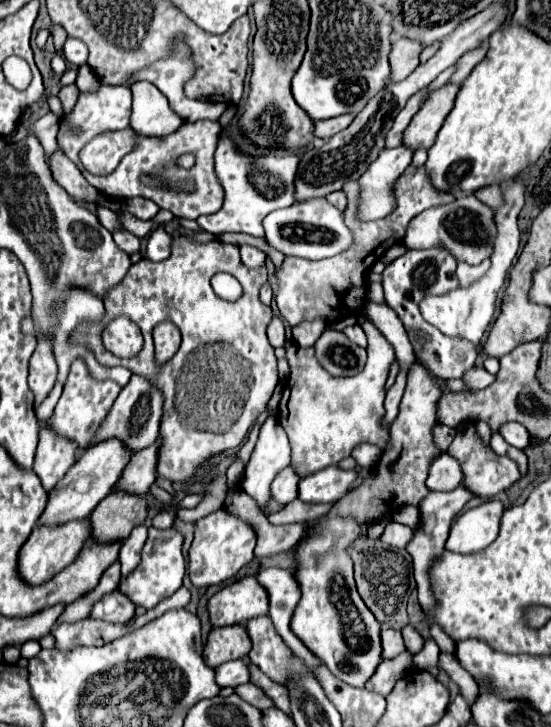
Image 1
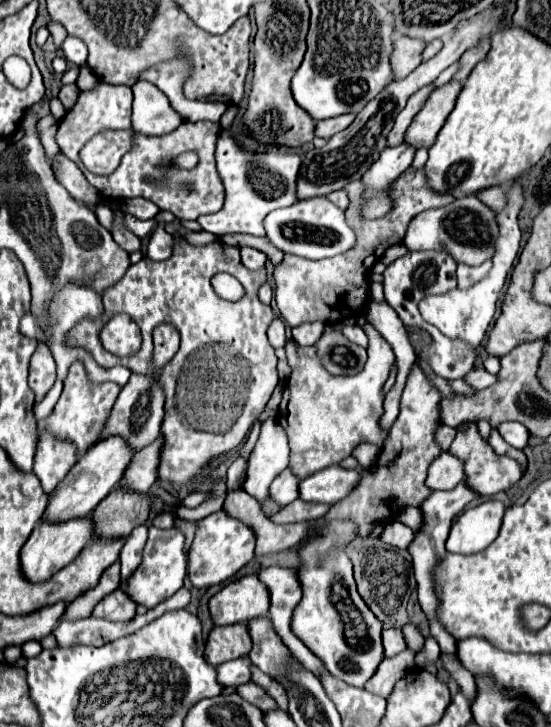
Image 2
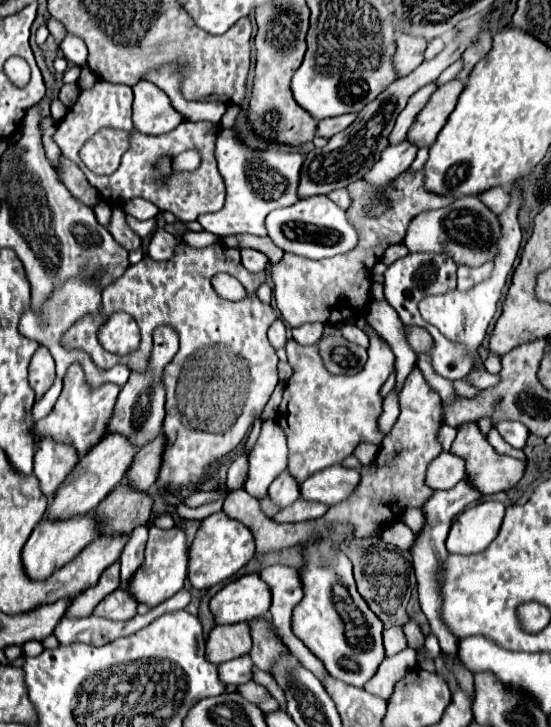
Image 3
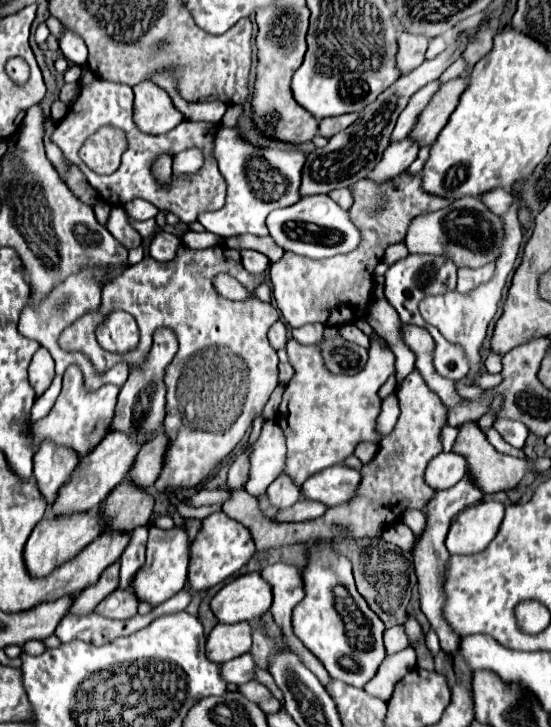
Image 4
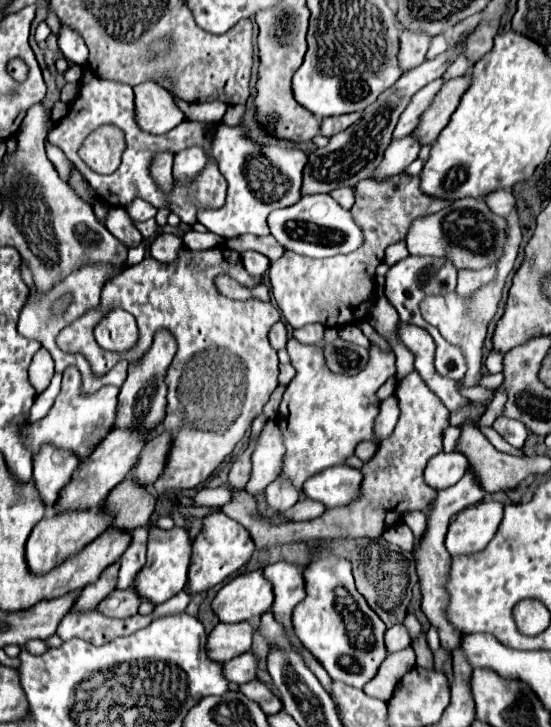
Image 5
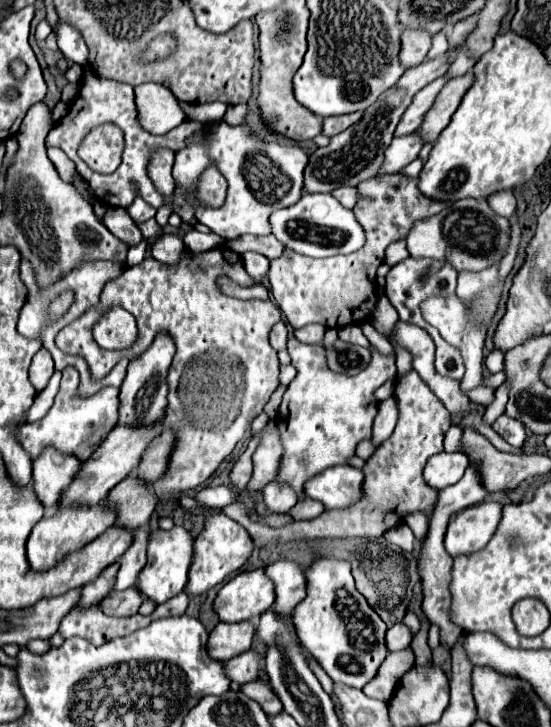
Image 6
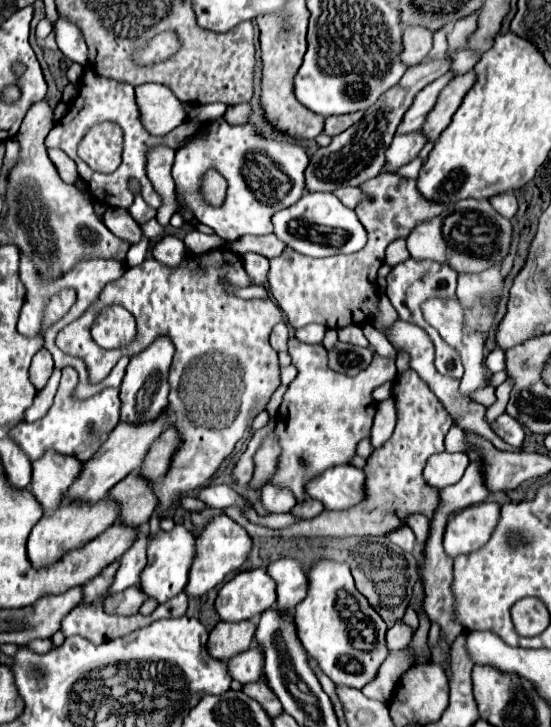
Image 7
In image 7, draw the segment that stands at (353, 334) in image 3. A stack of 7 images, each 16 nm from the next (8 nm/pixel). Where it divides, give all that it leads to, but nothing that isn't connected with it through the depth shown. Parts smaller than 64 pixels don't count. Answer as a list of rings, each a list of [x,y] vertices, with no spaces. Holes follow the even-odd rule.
[[[360,326],[340,328],[340,330],[338,330],[338,338],[340,338],[342,342],[350,342],[350,344],[356,344],[356,346],[368,346],[368,340],[366,340],[366,336],[362,334],[362,328],[360,328]]]

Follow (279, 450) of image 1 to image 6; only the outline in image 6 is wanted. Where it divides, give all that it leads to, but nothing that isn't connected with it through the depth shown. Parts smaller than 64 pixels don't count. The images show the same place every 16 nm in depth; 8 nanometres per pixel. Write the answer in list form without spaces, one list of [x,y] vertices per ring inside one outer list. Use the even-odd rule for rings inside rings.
[[[268,422],[264,428],[264,434],[260,438],[260,444],[252,456],[252,478],[248,482],[248,492],[262,492],[264,486],[268,486],[278,470],[280,470],[280,462],[282,462],[282,454],[284,454],[284,446],[280,440],[280,432],[276,428],[276,424]]]

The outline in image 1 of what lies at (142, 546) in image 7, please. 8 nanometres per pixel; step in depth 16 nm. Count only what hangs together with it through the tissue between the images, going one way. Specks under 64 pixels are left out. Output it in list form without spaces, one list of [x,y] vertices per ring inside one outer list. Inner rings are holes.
[[[136,526],[130,536],[122,542],[118,562],[122,564],[122,576],[128,576],[140,564],[140,550],[146,542],[146,526]]]

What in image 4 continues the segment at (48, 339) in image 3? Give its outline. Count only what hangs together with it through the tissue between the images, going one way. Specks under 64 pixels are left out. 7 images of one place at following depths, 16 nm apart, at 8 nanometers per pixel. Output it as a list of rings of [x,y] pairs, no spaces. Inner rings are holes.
[[[94,268],[94,270],[82,270],[80,274],[76,276],[70,276],[64,284],[60,284],[54,292],[50,292],[50,296],[40,304],[40,306],[28,306],[22,316],[20,316],[20,324],[18,324],[18,330],[22,336],[26,338],[32,338],[32,340],[38,340],[44,348],[50,350],[54,362],[56,362],[56,372],[64,374],[64,370],[70,366],[70,364],[80,364],[82,372],[84,372],[84,380],[86,380],[86,386],[90,390],[96,390],[104,384],[116,384],[116,386],[122,386],[128,378],[128,366],[124,362],[116,364],[114,368],[110,368],[108,372],[98,372],[92,362],[88,360],[86,354],[82,352],[66,352],[58,346],[58,336],[62,334],[62,330],[66,330],[70,324],[74,324],[78,318],[82,318],[84,314],[88,312],[96,312],[100,308],[100,280],[104,278],[104,268]]]

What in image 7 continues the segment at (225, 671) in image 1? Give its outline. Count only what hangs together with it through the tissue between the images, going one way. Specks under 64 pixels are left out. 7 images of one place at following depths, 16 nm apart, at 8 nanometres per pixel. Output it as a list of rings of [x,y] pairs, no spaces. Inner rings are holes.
[[[250,648],[228,660],[228,676],[240,684],[260,680],[262,672],[262,654],[256,648]]]

